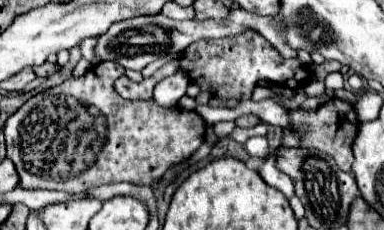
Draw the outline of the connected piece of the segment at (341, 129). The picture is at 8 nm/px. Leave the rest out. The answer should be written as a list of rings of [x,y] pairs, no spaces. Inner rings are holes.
[[[330,99],[328,103],[324,103],[322,107],[318,107],[316,111],[292,111],[292,129],[296,129],[296,133],[304,133],[304,137],[308,137],[308,147],[316,147],[320,151],[326,151],[330,157],[334,157],[336,165],[342,171],[352,173],[350,165],[352,165],[352,141],[358,129],[358,119],[354,113],[354,107],[340,101],[340,99]]]

